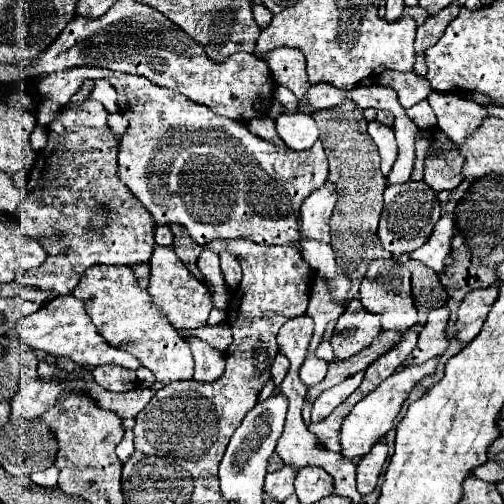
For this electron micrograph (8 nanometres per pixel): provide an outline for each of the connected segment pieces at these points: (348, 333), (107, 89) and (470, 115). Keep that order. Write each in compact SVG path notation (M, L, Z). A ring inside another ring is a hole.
M350 309L340 315L334 335L330 339L334 355L338 359L348 359L362 351L366 345L372 343L372 339L382 331L380 325L380 315L378 313L368 313L366 309Z
M96 81L88 97L100 101L100 103L108 109L108 113L116 113L116 111L118 111L118 105L116 105L116 91L114 91L114 87L112 87L110 83L106 83L106 81Z
M432 91L428 95L428 103L438 117L438 127L458 143L462 143L464 137L480 125L480 119L488 115L478 103L460 99L456 93Z

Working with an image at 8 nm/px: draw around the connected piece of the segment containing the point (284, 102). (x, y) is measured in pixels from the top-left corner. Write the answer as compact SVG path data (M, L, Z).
M276 87L276 101L284 107L284 113L296 113L298 109L296 95L286 87Z

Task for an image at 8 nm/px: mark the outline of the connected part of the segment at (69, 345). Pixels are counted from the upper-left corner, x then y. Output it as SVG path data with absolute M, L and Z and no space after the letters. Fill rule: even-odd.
M72 295L57 296L28 317L20 320L15 327L18 336L24 343L34 349L40 349L54 355L54 357L66 357L72 359L78 365L84 367L98 367L98 365L120 365L126 369L138 369L140 363L130 353L118 351L110 347L104 337L96 331L92 319L84 311L84 303Z

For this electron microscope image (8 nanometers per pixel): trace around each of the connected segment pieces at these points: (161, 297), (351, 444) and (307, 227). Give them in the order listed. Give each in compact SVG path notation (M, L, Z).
M156 245L154 253L150 257L150 283L148 293L152 297L152 305L162 311L162 315L176 327L178 331L192 331L198 327L204 327L208 321L208 313L212 311L212 293L208 293L208 287L194 279L192 275L170 275L168 271L168 255L166 249Z
M436 357L422 363L422 365L414 365L414 367L402 367L398 369L394 375L390 375L382 385L378 385L372 393L368 393L362 401L356 403L356 407L352 407L352 411L348 413L348 417L344 419L342 427L340 427L340 445L342 445L342 451L340 455L344 459L350 459L350 461L358 461L362 459L374 443L378 443L380 437L384 437L392 425L394 425L394 419L404 403L404 399L408 397L410 389L426 375L434 373L434 367L436 367Z
M330 183L316 189L300 209L300 233L302 237L330 243L330 217L336 203L336 191Z

